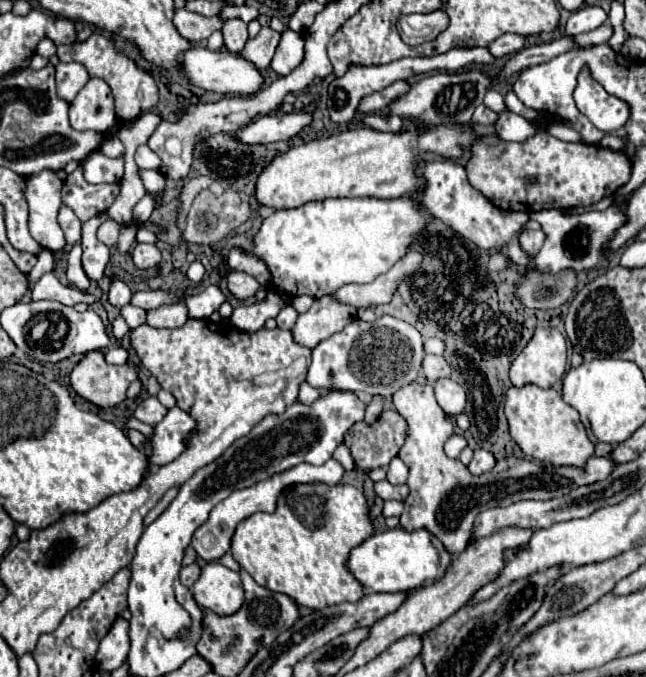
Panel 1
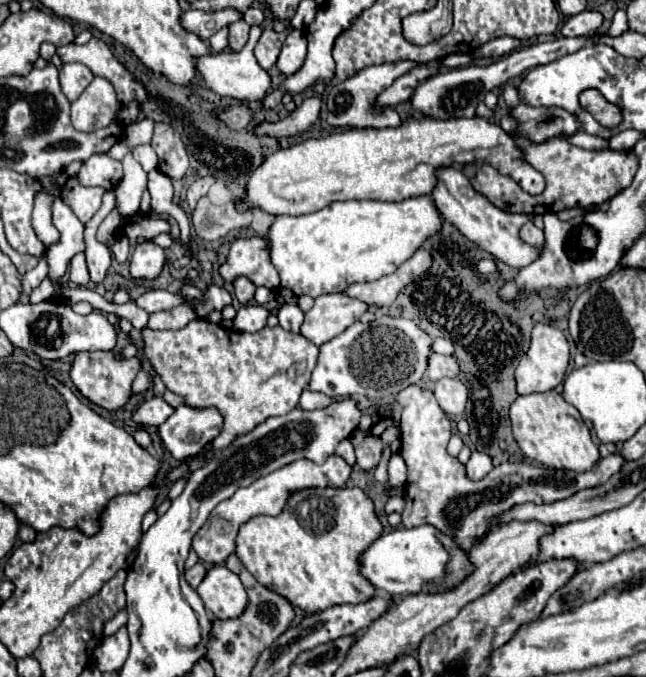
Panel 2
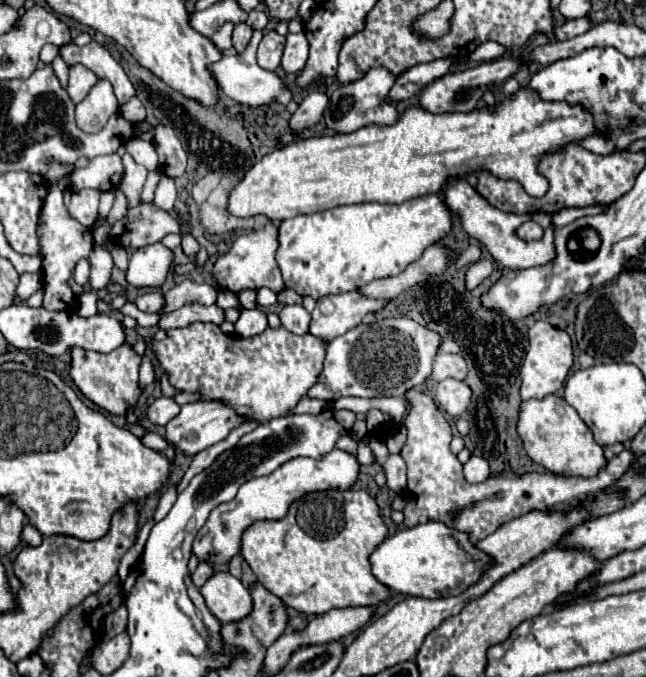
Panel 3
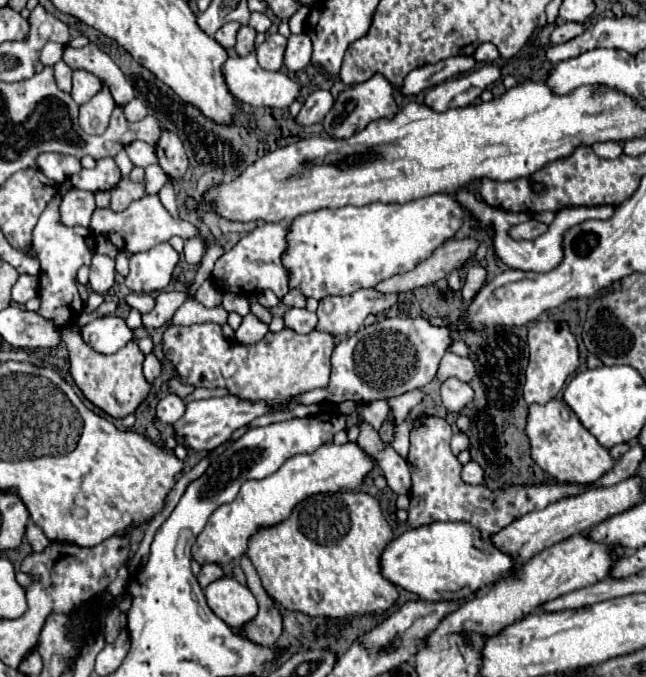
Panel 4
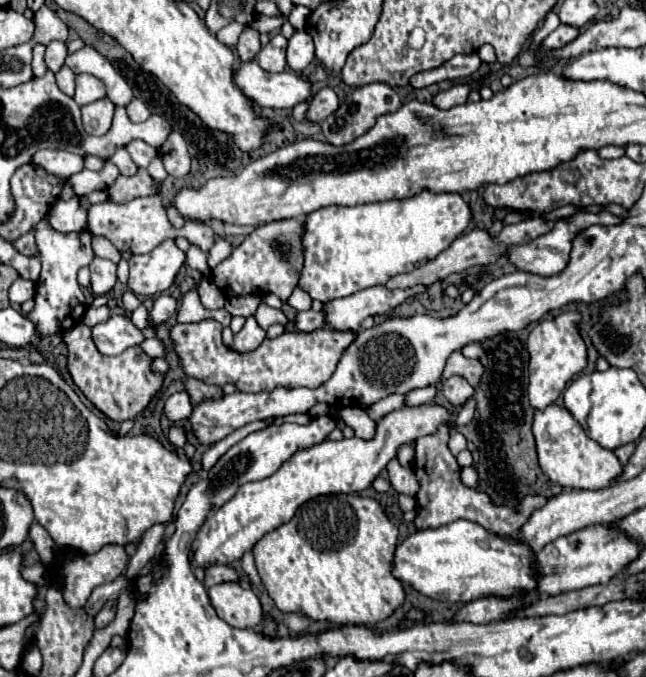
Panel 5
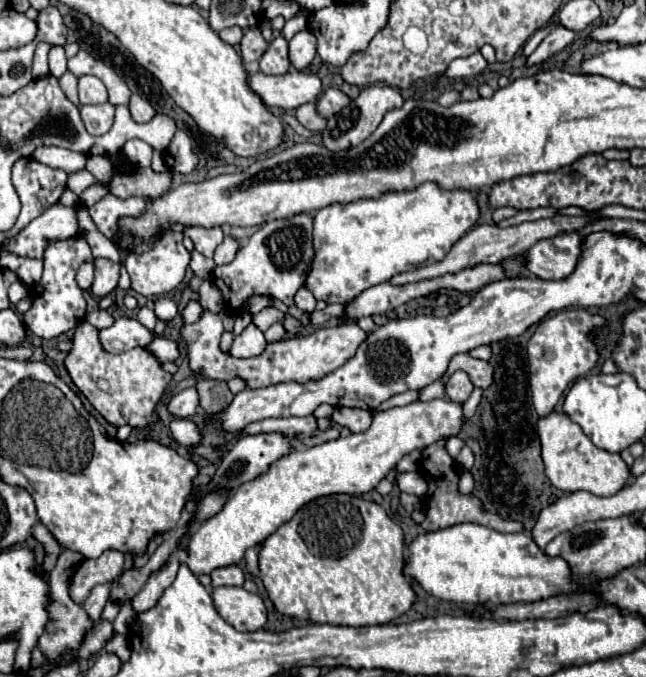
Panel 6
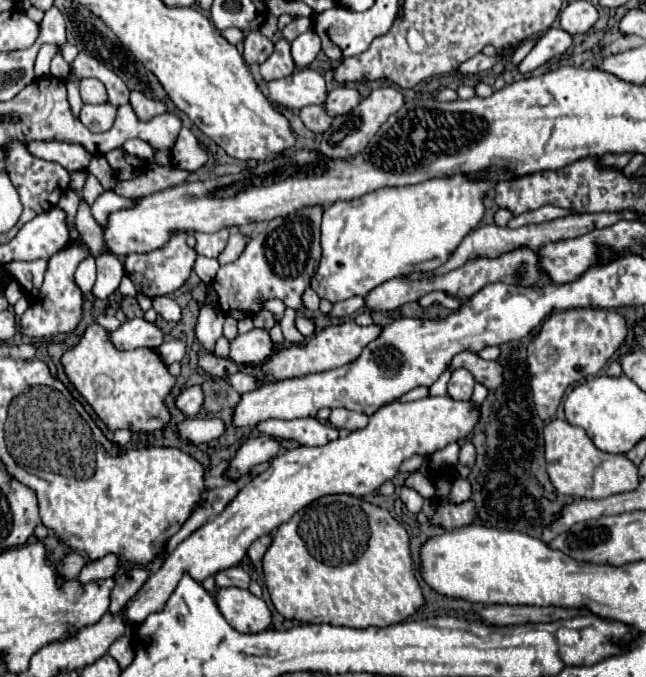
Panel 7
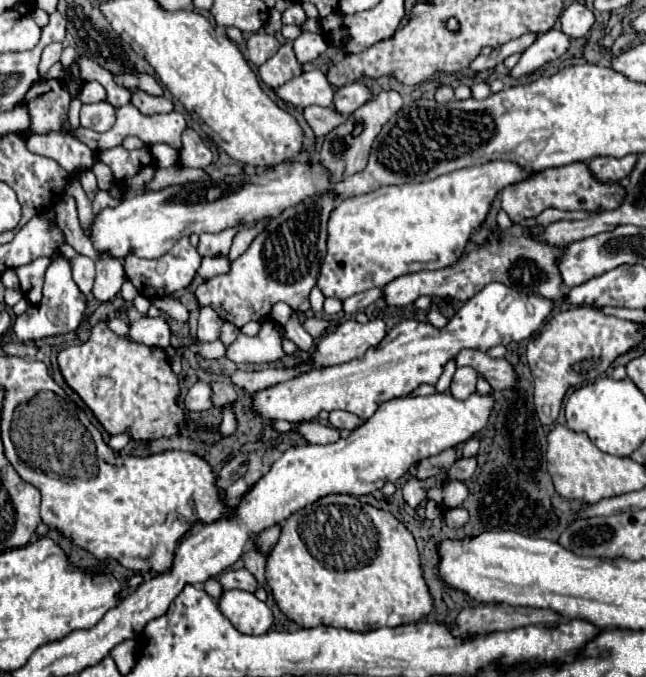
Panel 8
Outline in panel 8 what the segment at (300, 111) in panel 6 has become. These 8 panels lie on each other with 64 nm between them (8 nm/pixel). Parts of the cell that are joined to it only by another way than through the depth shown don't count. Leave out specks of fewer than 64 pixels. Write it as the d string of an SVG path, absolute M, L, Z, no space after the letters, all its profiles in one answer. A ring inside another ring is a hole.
M308 106L302 112L304 120L316 134L316 138L324 138L328 130L336 128L340 122L344 122L344 116L340 116L334 108L324 108L324 106Z

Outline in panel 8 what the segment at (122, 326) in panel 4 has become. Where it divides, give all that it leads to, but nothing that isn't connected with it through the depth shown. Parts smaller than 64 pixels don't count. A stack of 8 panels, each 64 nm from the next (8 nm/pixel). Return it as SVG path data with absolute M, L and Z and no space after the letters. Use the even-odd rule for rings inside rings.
M142 316L140 320L132 322L130 330L126 334L126 338L130 342L154 346L154 348L170 346L170 336L172 336L172 332L164 318L148 318L148 316Z

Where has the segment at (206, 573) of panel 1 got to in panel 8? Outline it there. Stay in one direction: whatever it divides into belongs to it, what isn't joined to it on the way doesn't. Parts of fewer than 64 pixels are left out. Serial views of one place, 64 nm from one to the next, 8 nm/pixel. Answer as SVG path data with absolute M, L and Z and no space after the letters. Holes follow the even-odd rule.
M224 590L218 608L242 634L264 634L274 620L270 608L246 590Z

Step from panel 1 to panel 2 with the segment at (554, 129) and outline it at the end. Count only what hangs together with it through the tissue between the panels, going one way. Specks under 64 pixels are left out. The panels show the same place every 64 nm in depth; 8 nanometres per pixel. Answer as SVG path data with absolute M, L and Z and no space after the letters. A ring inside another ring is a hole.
M574 132L572 136L566 136L566 140L574 146L580 146L580 148L586 148L586 150L602 150L602 148L608 148L608 142L604 138L598 138L598 136L592 136L592 134L586 134L586 132Z

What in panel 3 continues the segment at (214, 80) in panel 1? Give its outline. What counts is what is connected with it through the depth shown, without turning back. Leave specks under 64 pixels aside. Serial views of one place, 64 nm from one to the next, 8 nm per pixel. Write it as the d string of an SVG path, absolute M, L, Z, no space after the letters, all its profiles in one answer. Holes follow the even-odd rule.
M254 30L252 40L248 42L246 50L242 54L232 54L232 56L222 56L218 62L208 64L208 70L212 72L218 88L222 94L226 94L228 98L234 98L240 104L248 104L248 106L262 106L262 104L272 104L272 102L280 102L280 104L288 104L292 100L290 90L282 84L282 80L274 74L268 72L264 68L258 66L256 62L256 46L263 38L263 31Z

